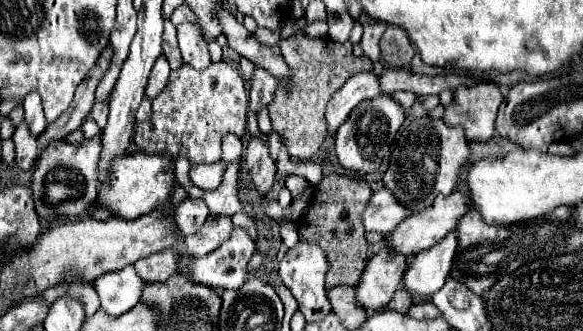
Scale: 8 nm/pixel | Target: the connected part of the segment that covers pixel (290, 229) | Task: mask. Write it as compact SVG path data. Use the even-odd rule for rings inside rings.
M284 223L280 227L280 235L282 235L282 243L292 249L296 243L298 243L298 231L296 231L296 225L294 223Z

